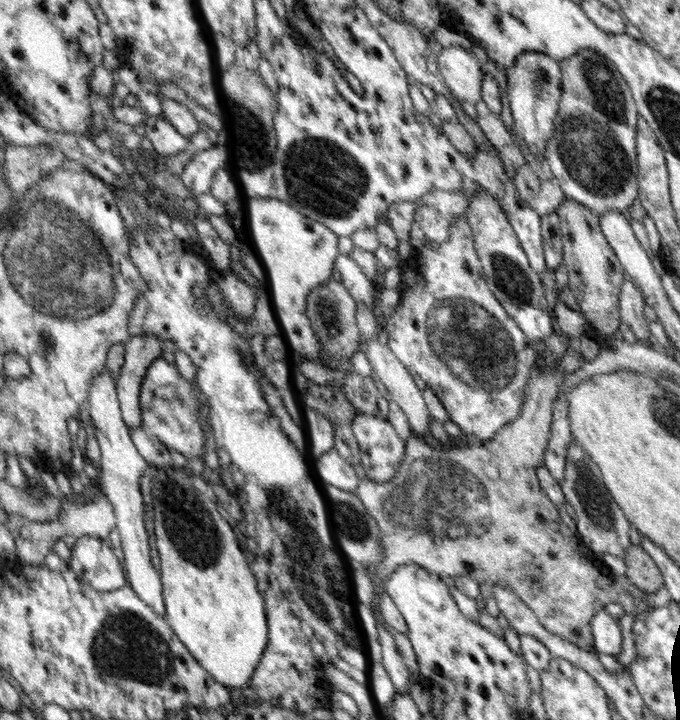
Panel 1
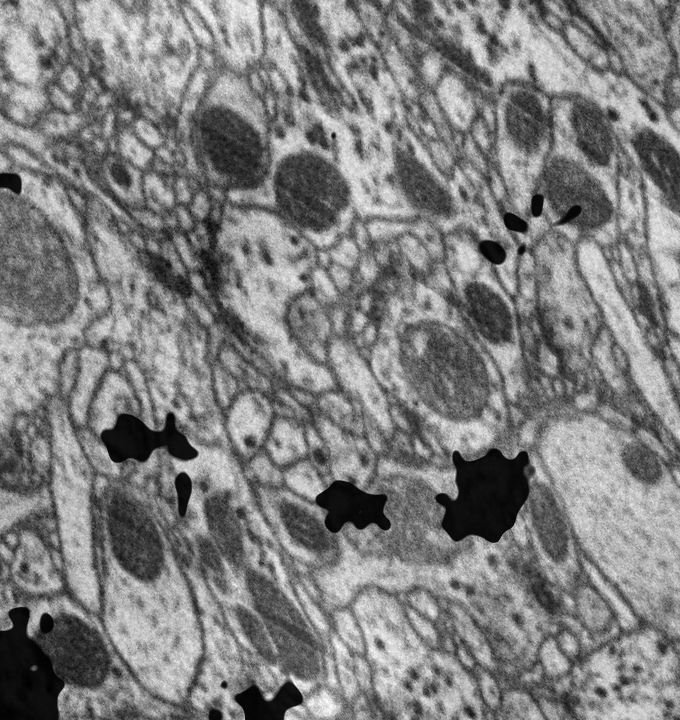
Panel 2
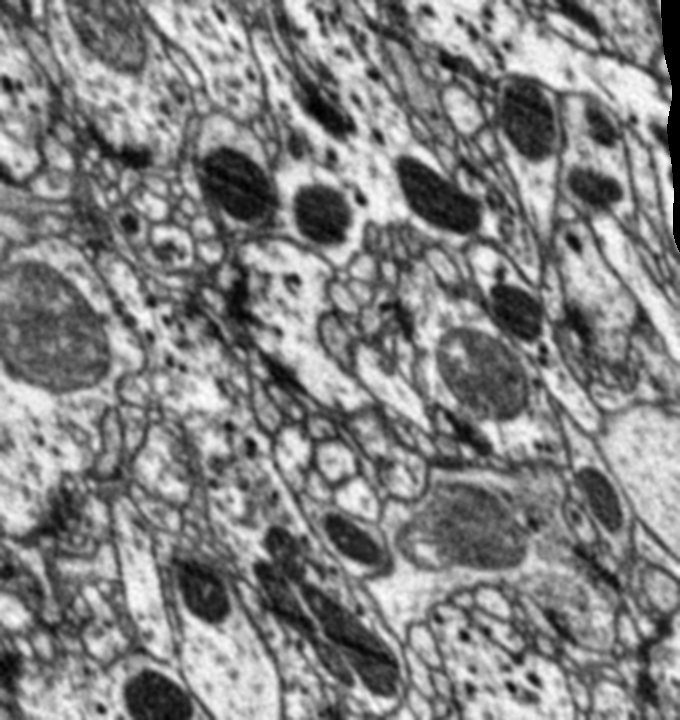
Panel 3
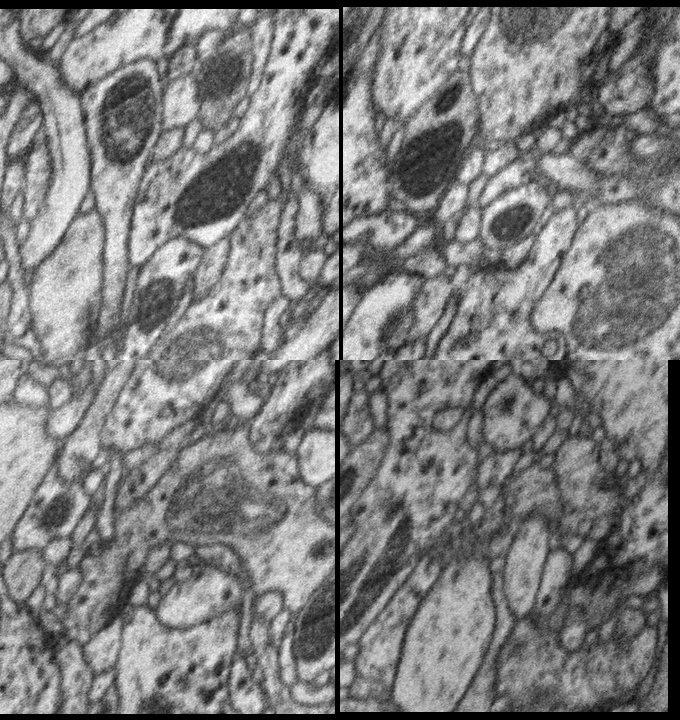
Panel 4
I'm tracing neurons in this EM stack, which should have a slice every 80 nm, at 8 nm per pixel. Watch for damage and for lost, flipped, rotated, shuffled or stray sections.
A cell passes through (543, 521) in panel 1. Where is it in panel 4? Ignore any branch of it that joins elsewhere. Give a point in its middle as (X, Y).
(220, 491)

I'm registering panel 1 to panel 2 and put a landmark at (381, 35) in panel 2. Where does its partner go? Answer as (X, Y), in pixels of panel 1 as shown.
(380, 14)

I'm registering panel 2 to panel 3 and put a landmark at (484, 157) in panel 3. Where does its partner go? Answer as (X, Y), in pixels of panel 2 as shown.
(476, 156)

